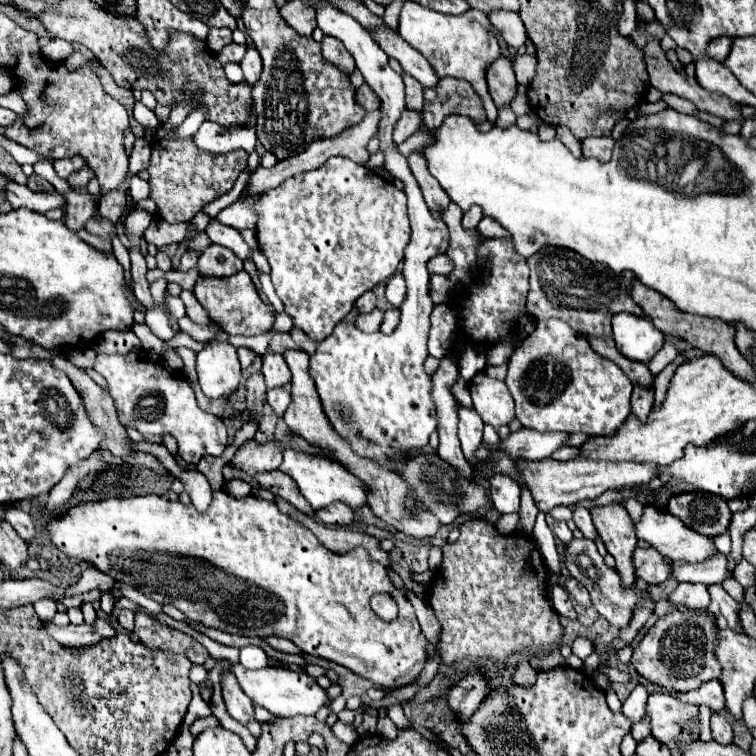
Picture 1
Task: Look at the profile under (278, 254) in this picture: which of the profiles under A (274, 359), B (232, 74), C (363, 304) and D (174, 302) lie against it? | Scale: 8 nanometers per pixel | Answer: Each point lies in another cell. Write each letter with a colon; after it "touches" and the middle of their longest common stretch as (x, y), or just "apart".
A: apart
B: apart
C: touches (361, 295)
D: apart

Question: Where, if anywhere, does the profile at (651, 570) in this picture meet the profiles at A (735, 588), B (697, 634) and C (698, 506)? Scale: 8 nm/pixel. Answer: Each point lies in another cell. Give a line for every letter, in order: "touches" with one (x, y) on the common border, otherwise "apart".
A: apart
B: apart
C: apart

